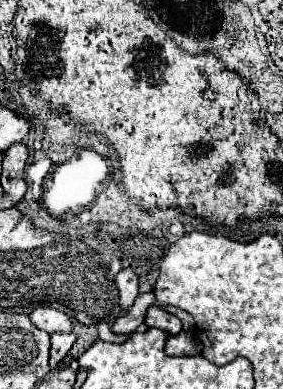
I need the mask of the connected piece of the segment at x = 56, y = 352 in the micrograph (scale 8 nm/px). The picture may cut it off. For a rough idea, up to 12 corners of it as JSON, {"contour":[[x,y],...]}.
{"contour":[[73,333],[51,335],[49,365],[57,367],[75,343]]}

